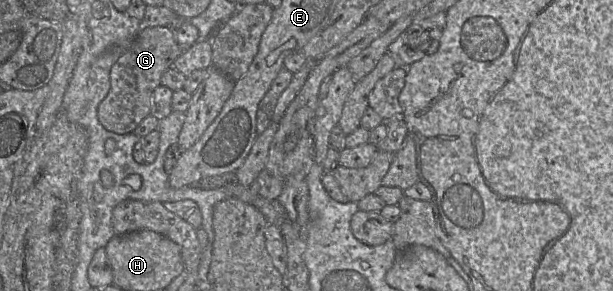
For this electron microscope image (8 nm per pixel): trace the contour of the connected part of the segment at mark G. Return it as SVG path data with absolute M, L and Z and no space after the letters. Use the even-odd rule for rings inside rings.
M143 26L134 42L121 53L110 70L110 90L98 106L98 120L108 131L132 133L150 114L151 97L162 74L183 53L172 28Z

